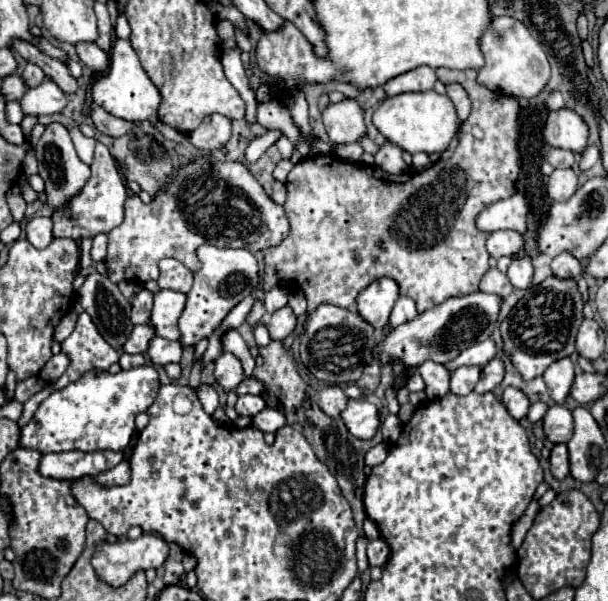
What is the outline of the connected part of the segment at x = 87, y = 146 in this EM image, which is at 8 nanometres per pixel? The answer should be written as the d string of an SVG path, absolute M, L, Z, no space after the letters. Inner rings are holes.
M72 127L68 129L70 131L70 137L72 137L72 143L76 147L76 153L78 157L84 161L84 163L92 163L92 155L94 155L94 145L96 145L96 139L90 139L86 135L82 135L82 131L78 127Z

